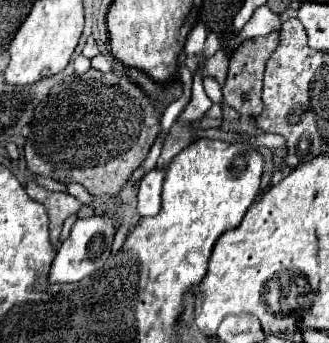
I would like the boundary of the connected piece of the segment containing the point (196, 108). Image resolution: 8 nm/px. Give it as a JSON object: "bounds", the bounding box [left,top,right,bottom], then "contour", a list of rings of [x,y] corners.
{"bounds":[179,72,213,122],"contour":[[[197,72],[197,74],[193,76],[193,96],[191,96],[191,100],[189,100],[187,108],[185,108],[185,112],[179,116],[181,120],[199,122],[199,120],[205,118],[207,110],[213,106],[213,102],[207,98],[207,94],[205,94],[205,90],[203,90],[201,80],[203,80],[203,76],[201,76],[201,72]]]}

